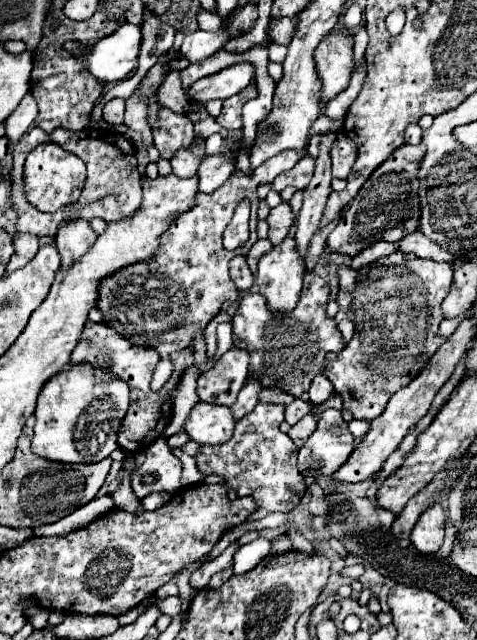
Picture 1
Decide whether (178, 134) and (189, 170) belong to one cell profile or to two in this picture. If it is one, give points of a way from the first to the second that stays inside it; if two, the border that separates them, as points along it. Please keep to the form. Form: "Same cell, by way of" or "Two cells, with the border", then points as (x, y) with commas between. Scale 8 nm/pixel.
Two cells, with the border (170, 160), (174, 156), (174, 153), (176, 151), (179, 151), (181, 148), (190, 147), (190, 145), (192, 145), (192, 143), (195, 141), (196, 137)

